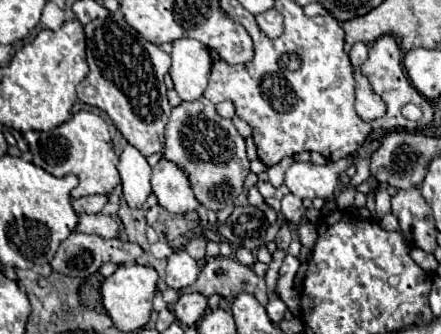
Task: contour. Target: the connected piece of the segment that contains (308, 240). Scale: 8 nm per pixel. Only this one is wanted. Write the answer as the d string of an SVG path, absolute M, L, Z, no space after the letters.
M309 222L301 224L297 234L299 234L299 240L301 240L301 244L303 244L303 246L307 246L309 250L315 246L315 240L317 240L317 232L315 232L315 228L313 228Z

